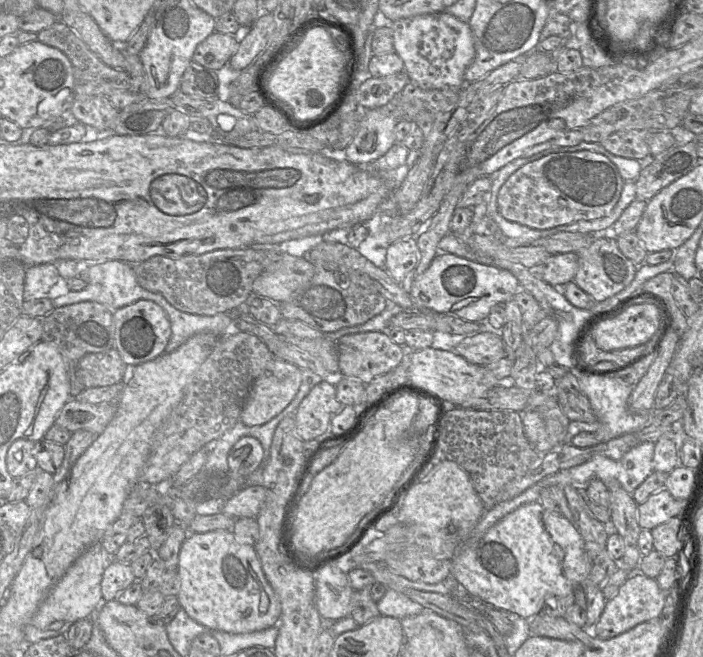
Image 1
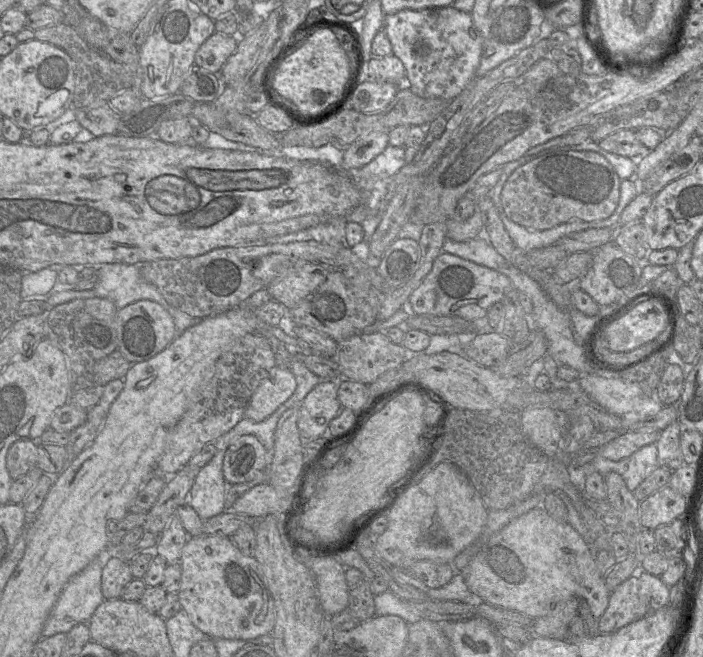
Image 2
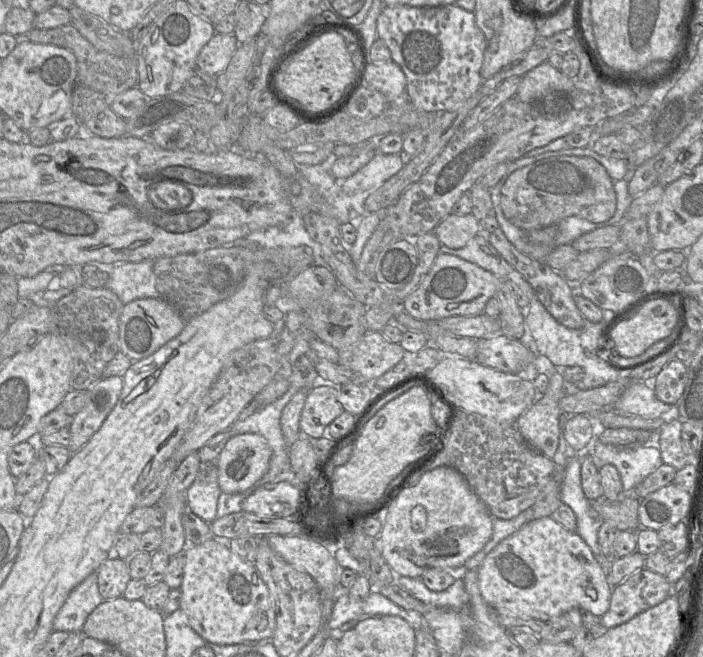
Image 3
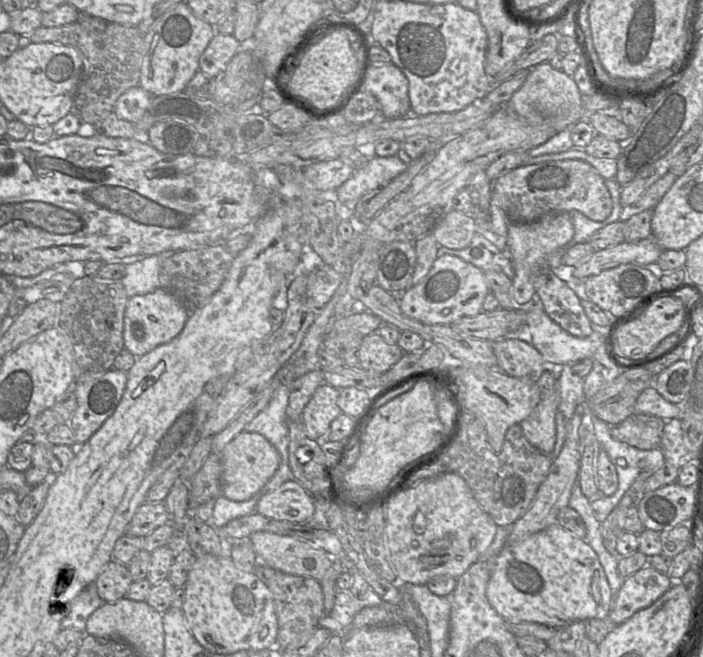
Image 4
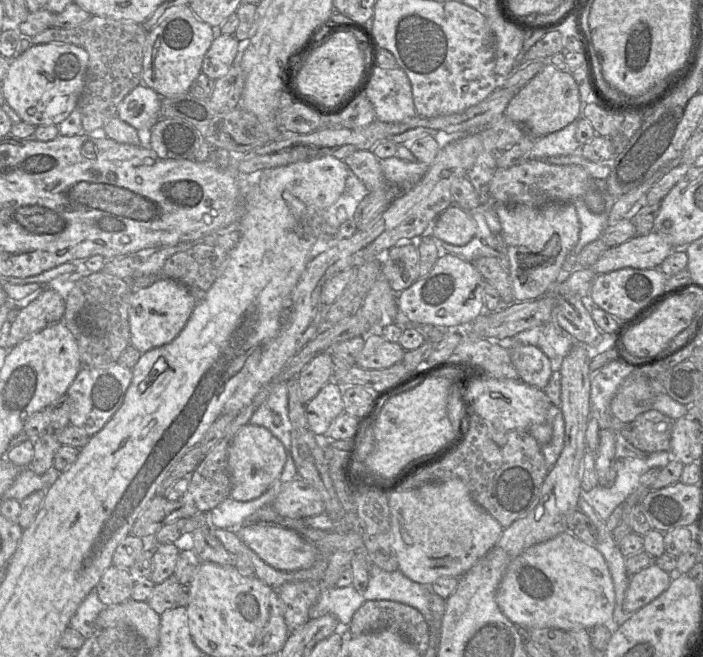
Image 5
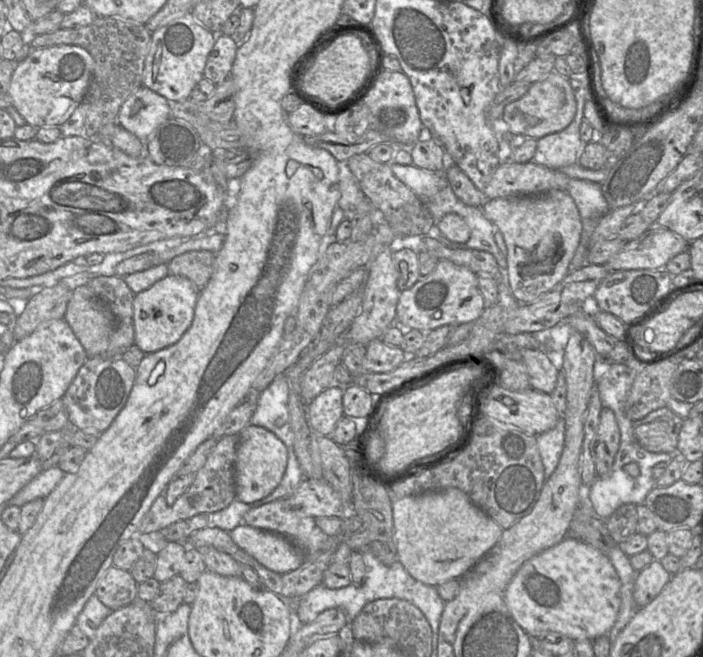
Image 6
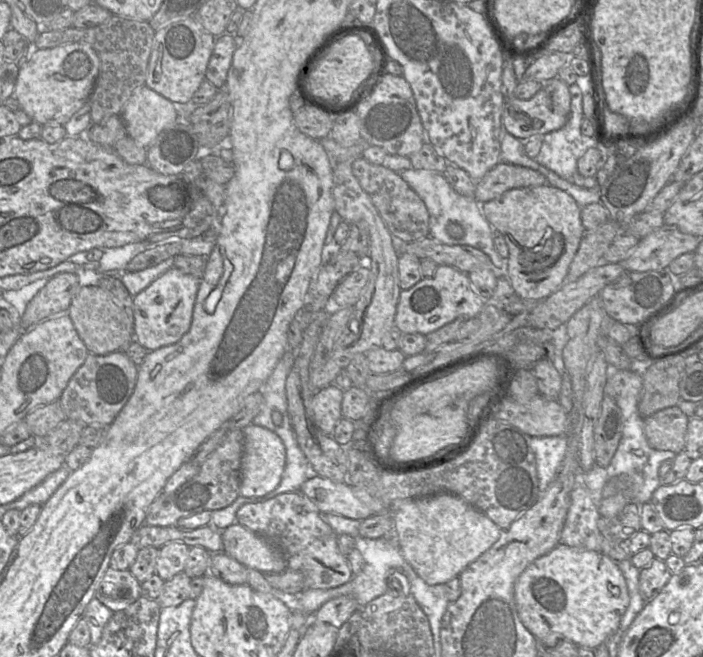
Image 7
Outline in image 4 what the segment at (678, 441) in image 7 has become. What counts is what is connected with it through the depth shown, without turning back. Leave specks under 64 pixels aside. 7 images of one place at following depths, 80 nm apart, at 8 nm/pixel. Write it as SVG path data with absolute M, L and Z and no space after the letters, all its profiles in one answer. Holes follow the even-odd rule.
M633 413L624 421L610 425L611 436L641 450L661 447L665 420L650 414Z

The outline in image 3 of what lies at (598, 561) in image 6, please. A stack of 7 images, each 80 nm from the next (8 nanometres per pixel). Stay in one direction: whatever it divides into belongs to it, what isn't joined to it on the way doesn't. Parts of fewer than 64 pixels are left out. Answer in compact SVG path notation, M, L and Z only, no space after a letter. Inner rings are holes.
M552 517L530 521L504 539L486 556L478 567L478 573L483 599L501 616L548 622L573 608L579 608L602 617L611 603L612 587L590 547L577 532L567 530Z

